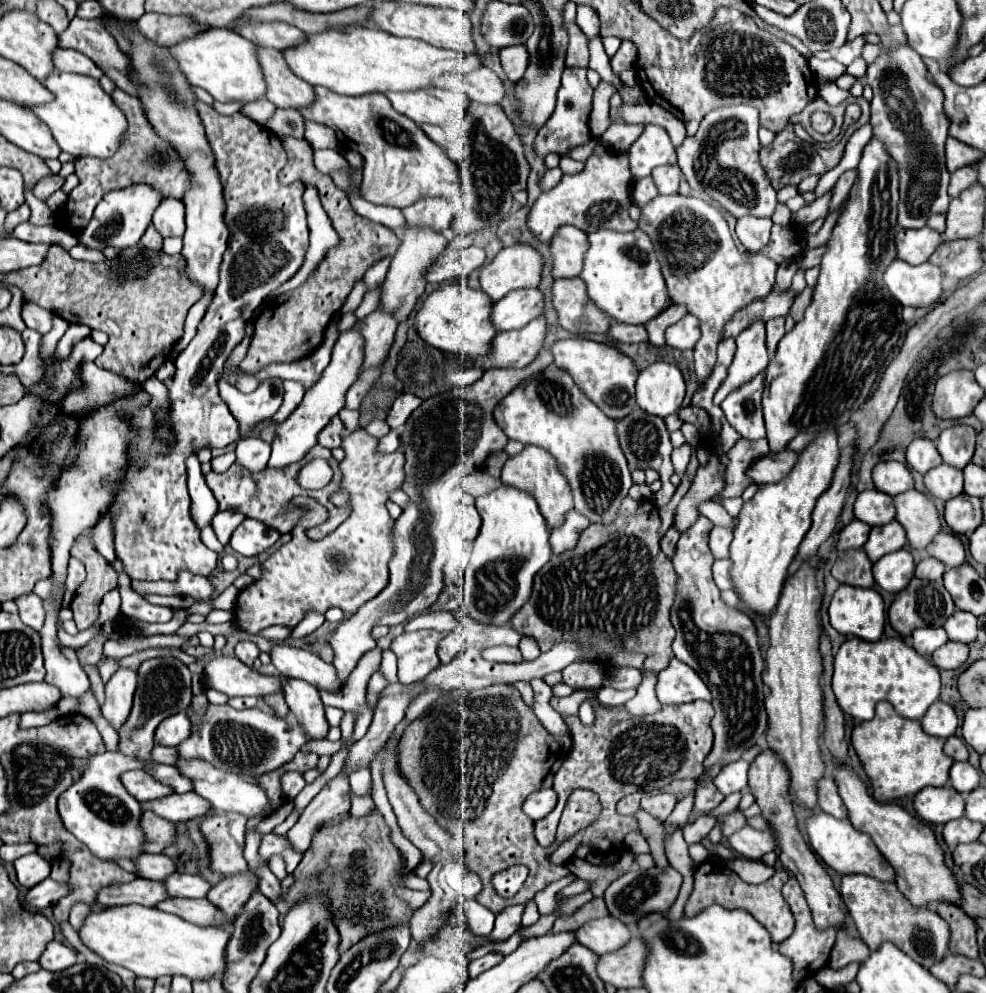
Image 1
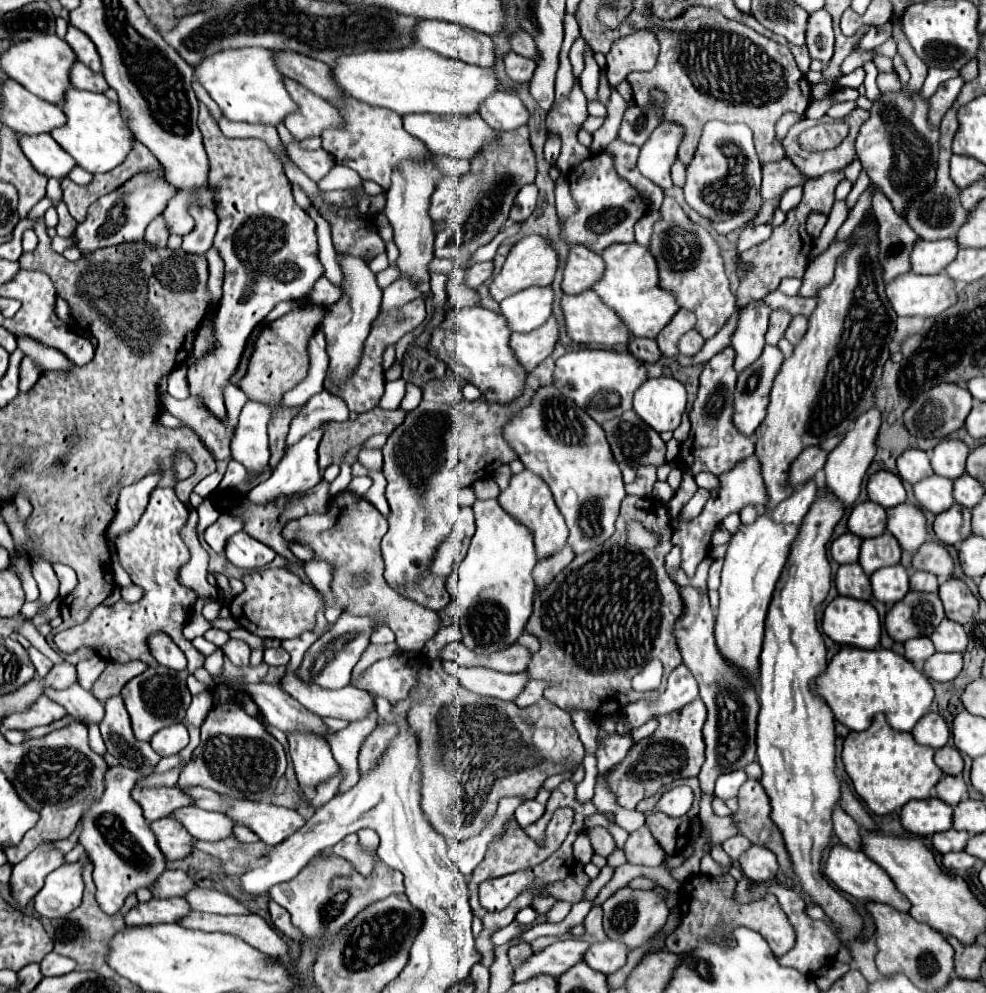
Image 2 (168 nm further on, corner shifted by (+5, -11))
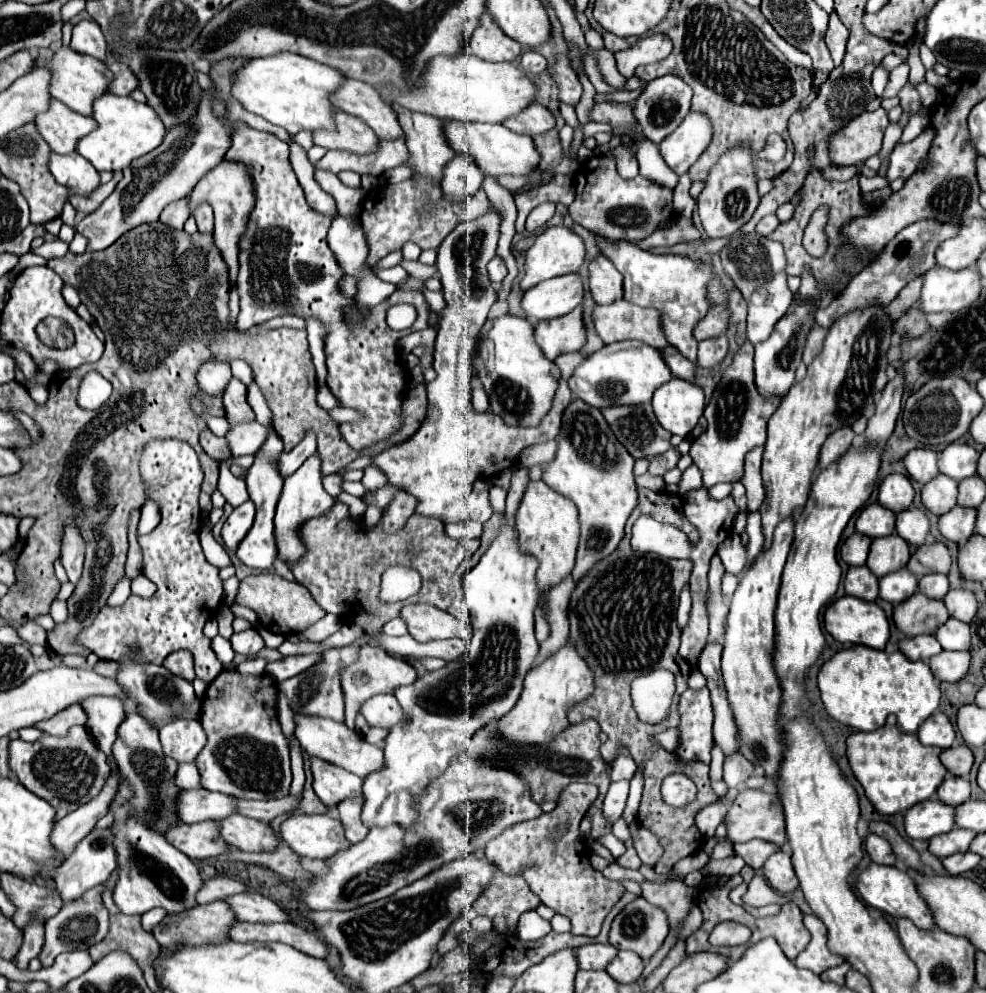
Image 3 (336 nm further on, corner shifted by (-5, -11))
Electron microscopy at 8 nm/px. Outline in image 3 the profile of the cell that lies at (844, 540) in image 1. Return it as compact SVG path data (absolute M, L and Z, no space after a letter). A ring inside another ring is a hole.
M860 533L850 535L842 547L840 547L840 557L844 563L848 565L864 565L868 559L868 551L870 551L870 543L872 539Z

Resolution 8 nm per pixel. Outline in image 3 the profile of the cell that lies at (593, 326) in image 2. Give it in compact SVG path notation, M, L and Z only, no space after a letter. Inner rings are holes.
M620 299L610 305L596 305L592 317L604 345L624 339L638 339L660 351L670 345L662 335L662 323L654 309L644 309Z

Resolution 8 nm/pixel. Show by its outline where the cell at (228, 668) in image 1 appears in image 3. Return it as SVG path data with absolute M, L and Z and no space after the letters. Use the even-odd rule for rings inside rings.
M298 715L294 719L296 719L296 739L300 741L302 749L308 755L328 761L336 767L342 767L362 779L384 767L382 749L364 741L354 729L348 729L344 723L336 723L332 719L322 719L322 717L306 717L306 715Z

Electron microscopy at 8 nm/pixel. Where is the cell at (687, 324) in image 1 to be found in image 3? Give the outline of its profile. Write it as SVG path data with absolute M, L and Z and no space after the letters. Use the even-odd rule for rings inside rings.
M726 335L700 341L700 347L698 347L698 365L700 367L714 367L714 365L724 361L726 353L728 353L728 337Z

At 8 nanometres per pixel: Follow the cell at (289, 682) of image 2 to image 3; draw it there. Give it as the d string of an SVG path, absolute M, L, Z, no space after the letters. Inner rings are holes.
M374 695L366 703L362 703L360 713L372 727L390 729L402 723L402 707L394 699L394 695Z

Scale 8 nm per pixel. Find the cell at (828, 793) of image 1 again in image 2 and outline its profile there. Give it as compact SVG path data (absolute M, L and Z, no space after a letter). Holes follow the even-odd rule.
M834 807L832 823L834 823L834 835L842 843L846 843L852 849L860 849L860 825L852 817L848 817L840 807Z

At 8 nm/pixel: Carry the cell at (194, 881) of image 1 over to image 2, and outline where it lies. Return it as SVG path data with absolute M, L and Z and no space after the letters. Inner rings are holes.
M196 887L196 889L188 891L188 895L184 895L184 899L188 901L192 911L206 911L206 913L220 913L220 915L248 913L248 909L244 905L240 905L236 899L232 899L228 893L220 893L220 891L212 891L212 889Z

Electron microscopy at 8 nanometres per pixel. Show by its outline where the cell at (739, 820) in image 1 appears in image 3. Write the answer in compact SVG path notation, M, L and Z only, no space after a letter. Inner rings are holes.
M754 839L754 841L748 841L748 843L736 843L734 851L746 861L746 865L750 865L756 873L760 873L764 863L766 863L766 859L772 853L780 851L780 847L774 845L774 843L768 843L768 841Z

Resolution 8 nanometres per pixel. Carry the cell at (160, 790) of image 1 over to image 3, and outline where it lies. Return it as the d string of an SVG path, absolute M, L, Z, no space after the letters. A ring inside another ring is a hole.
M206 789L182 791L178 797L178 815L184 823L200 823L200 821L222 821L238 809L234 807L236 799L232 795L212 793Z

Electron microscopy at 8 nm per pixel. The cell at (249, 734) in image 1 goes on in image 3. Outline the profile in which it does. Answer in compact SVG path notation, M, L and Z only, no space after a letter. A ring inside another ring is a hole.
M224 669L208 685L200 711L208 743L196 757L204 789L238 799L278 799L290 793L290 743L278 723L276 699L278 683L268 673L246 675Z

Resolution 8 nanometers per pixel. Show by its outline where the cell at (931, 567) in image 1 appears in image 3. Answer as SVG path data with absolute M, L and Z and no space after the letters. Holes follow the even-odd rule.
M938 573L924 575L920 579L918 591L922 595L928 595L930 599L944 599L944 595L948 593L948 577L946 575L938 575Z

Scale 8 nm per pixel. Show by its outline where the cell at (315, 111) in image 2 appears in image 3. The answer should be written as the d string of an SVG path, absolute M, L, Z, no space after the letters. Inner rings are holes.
M344 111L336 113L336 131L314 131L314 143L326 149L370 155L378 151L376 133L358 117Z

